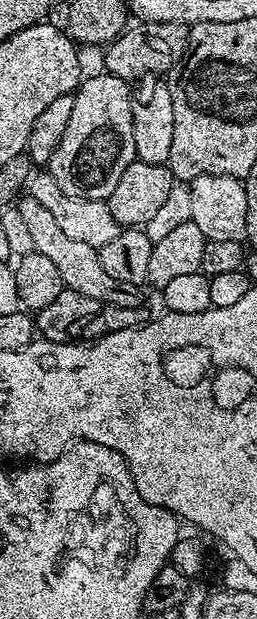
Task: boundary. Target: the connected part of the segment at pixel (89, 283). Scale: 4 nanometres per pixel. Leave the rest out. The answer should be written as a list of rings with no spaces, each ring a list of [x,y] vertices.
[[[22,198],[17,201],[16,207],[20,218],[24,218],[24,223],[28,226],[34,251],[44,254],[44,258],[48,258],[56,265],[56,270],[60,270],[60,278],[65,287],[71,288],[76,294],[84,294],[88,298],[92,298],[97,304],[139,307],[139,285],[108,278],[104,266],[100,266],[97,248],[88,246],[88,242],[75,242],[73,238],[68,238],[68,234],[64,234],[64,230],[60,230],[60,226],[56,226],[52,214],[48,214],[48,210],[44,210],[44,206],[40,206],[40,202]]]

